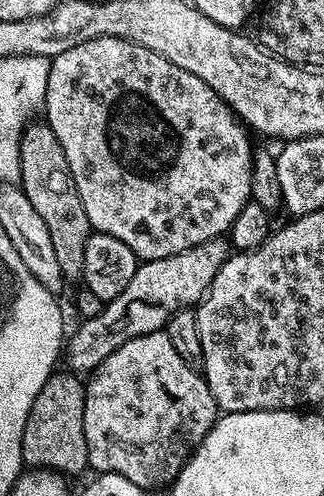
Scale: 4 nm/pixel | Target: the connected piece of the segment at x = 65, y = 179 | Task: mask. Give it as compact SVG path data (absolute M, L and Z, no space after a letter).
M46 122L35 124L25 129L21 140L21 178L18 184L20 188L24 187L23 197L30 202L30 206L34 206L42 222L46 222L46 231L50 234L50 243L54 245L54 255L58 257L58 267L65 281L80 282L84 279L86 242L93 231L92 223L86 218L66 154L58 138L54 138L54 130Z

